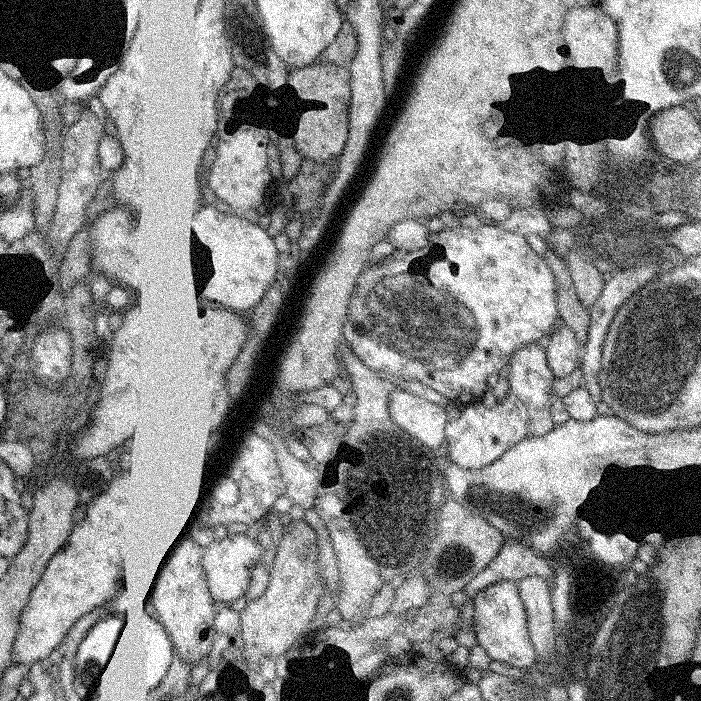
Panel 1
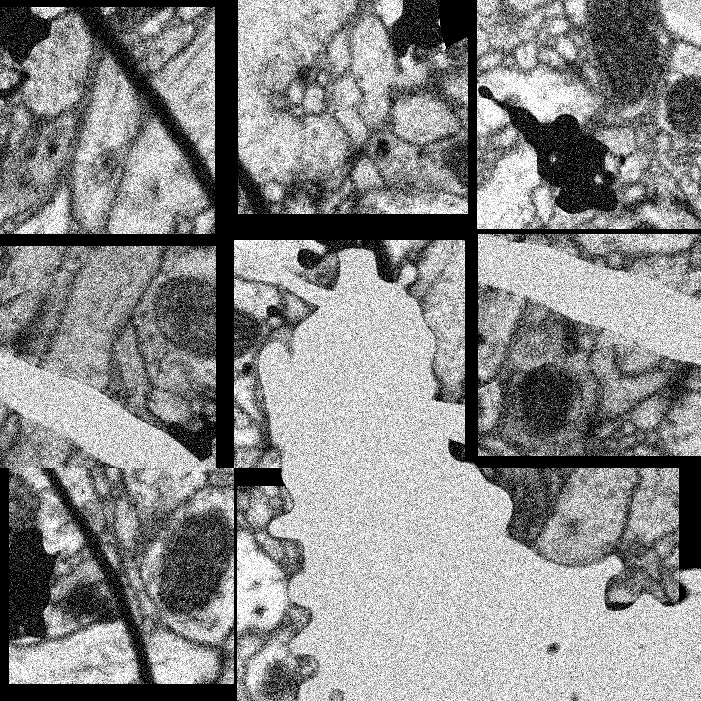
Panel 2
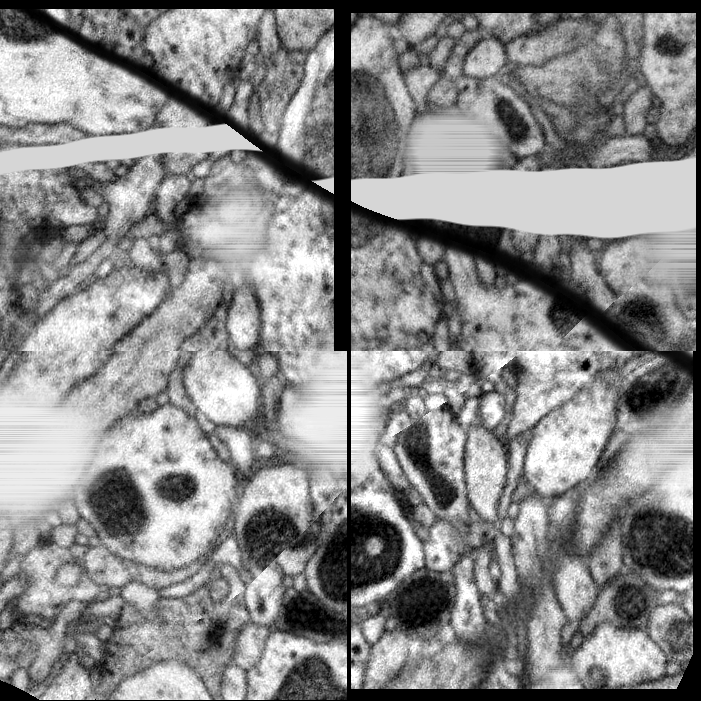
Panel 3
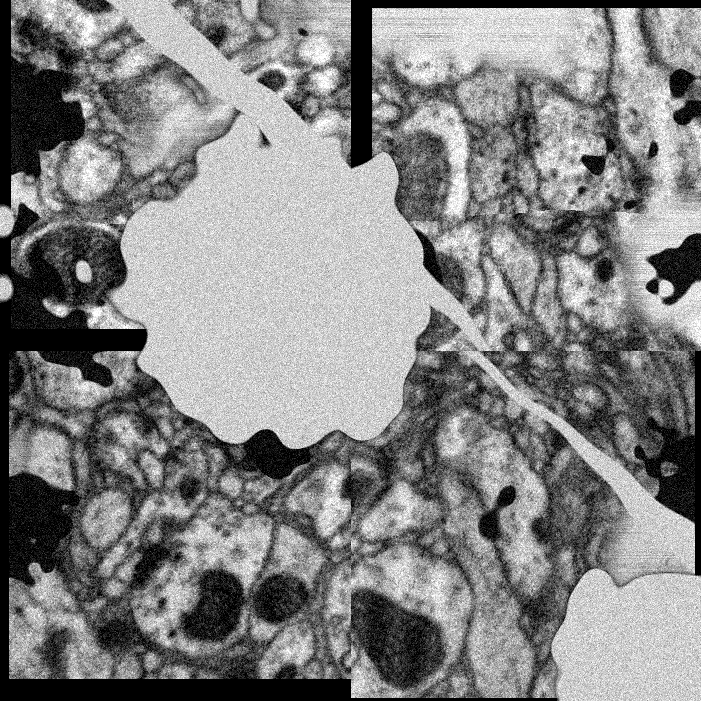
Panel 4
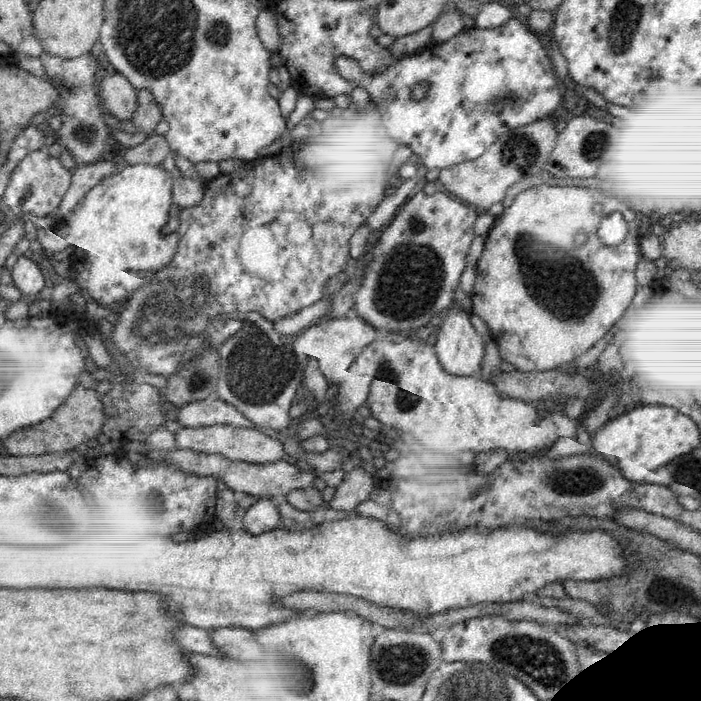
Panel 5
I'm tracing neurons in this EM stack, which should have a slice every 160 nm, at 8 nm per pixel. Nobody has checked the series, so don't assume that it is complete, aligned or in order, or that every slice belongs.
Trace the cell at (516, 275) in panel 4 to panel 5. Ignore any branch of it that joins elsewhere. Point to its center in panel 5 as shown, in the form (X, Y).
(247, 445)

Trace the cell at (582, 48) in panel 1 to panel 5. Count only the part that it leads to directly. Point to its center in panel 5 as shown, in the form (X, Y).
(69, 23)

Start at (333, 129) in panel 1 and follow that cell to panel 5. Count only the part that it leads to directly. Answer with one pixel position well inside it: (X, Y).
(79, 418)

